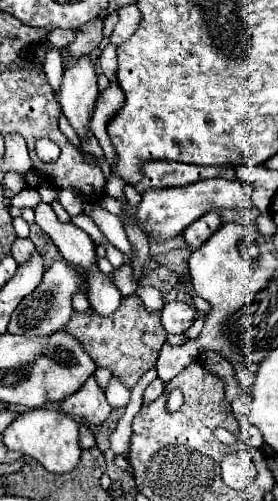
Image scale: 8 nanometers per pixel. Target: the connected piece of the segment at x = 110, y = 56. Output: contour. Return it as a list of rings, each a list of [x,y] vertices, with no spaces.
[[[108,44],[102,54],[100,54],[100,66],[102,66],[102,72],[108,76],[110,82],[116,80],[116,48],[112,44]]]

